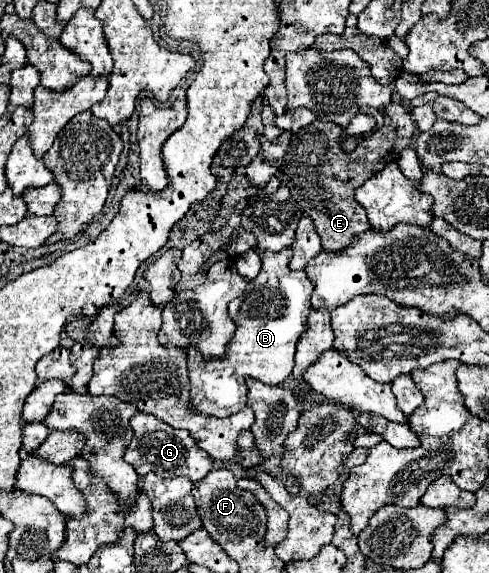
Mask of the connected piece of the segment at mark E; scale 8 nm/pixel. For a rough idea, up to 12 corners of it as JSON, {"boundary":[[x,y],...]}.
{"boundary":[[407,106],[351,154],[315,120],[291,138],[281,184],[325,252],[371,228],[355,188],[415,136]]}

